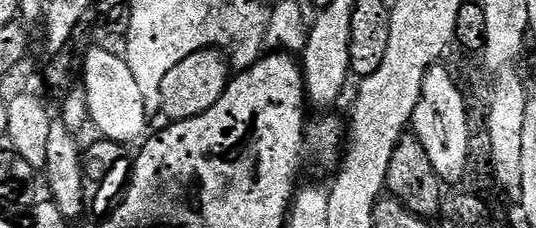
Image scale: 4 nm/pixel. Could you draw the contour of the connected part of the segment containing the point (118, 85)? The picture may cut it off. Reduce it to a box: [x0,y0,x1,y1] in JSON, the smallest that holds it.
[81,51,149,145]

